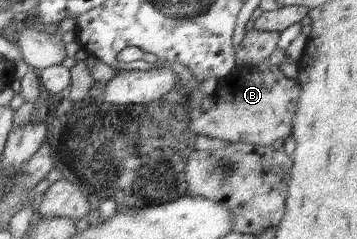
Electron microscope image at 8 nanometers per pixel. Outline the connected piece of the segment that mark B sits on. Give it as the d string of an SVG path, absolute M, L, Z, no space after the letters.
M268 59L255 66L236 66L231 74L219 78L217 89L212 94L213 105L191 117L188 129L212 139L269 147L275 141L292 135L300 93L299 82L285 76L278 65L268 65Z

